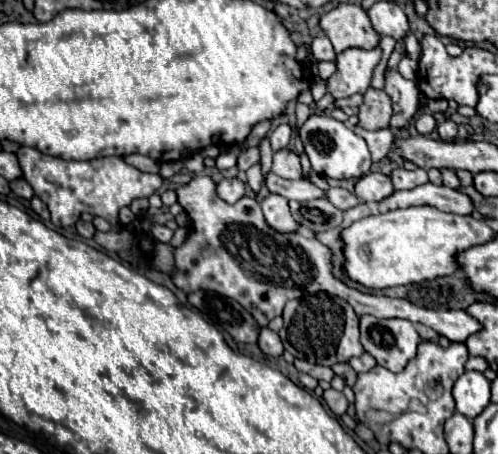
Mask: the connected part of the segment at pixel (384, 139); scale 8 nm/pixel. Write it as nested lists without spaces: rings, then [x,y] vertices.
[[[357,125],[353,131],[367,141],[371,157],[373,157],[375,163],[379,163],[391,151],[391,143],[393,143],[393,139],[395,138],[395,133],[391,128],[379,129],[379,131],[367,131],[367,129],[363,129],[363,127]]]

